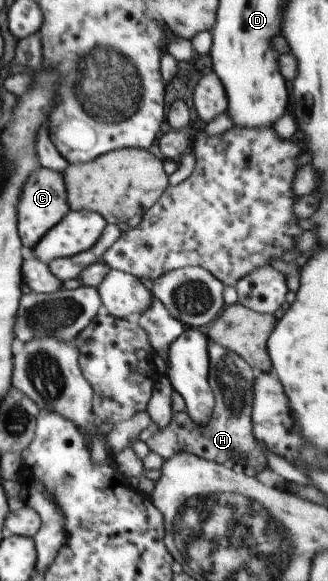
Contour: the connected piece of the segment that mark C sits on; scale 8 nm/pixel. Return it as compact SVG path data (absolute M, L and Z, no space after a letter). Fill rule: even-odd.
M40 167L22 187L22 194L17 204L17 229L23 247L33 249L39 240L56 226L70 212L67 192L62 173Z

